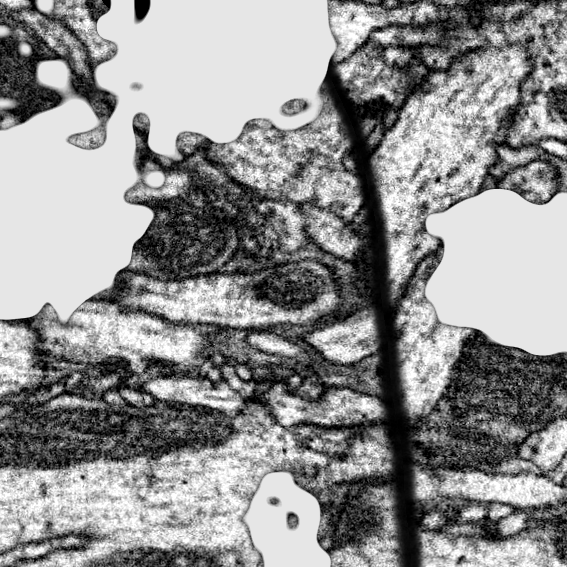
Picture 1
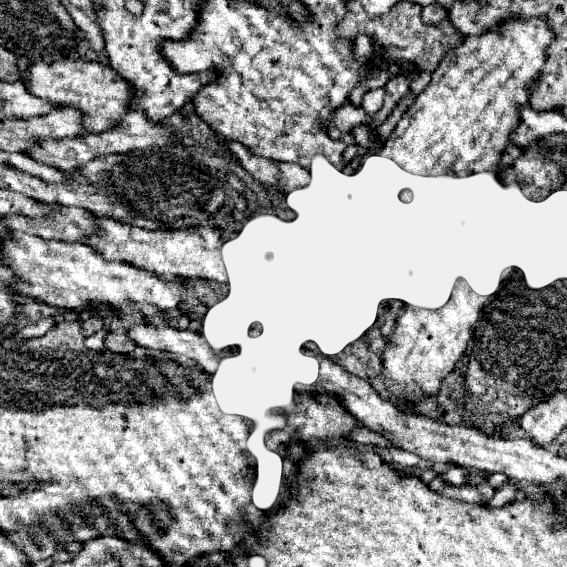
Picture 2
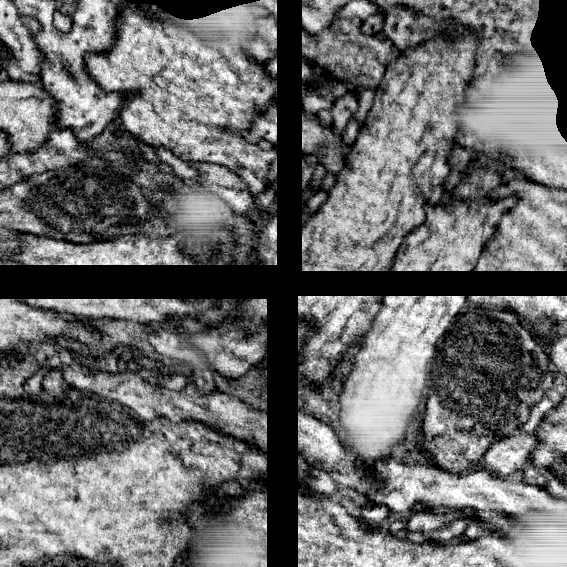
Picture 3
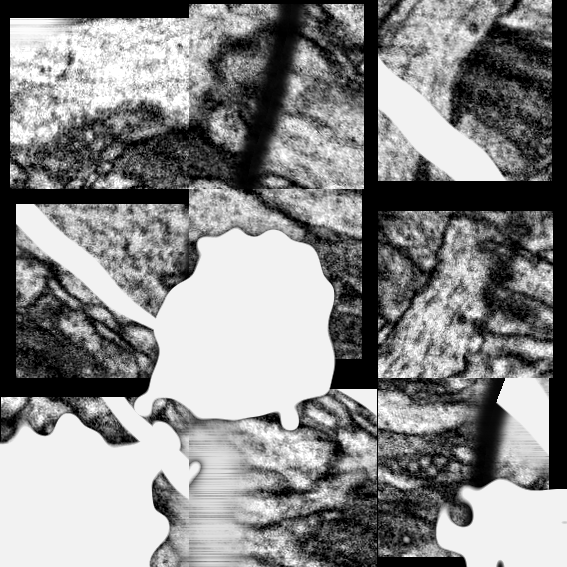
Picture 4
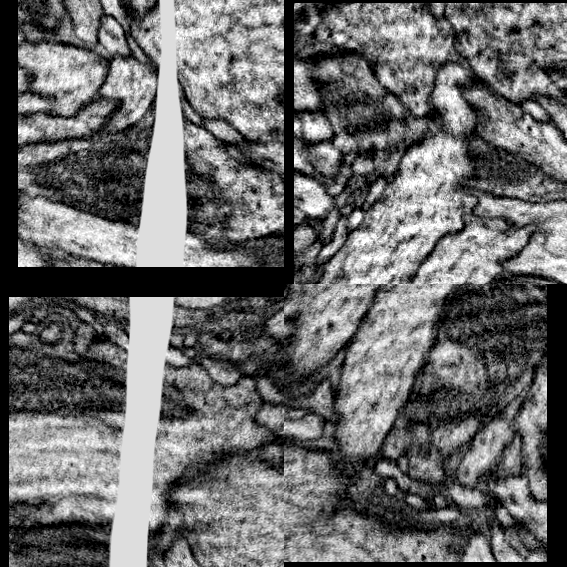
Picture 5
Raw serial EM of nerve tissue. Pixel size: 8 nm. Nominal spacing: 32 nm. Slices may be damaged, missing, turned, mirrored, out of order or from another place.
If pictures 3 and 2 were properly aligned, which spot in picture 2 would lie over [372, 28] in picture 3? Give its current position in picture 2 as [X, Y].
[434, 15]

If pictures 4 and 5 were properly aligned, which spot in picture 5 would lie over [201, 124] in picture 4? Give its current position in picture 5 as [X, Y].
[159, 552]

